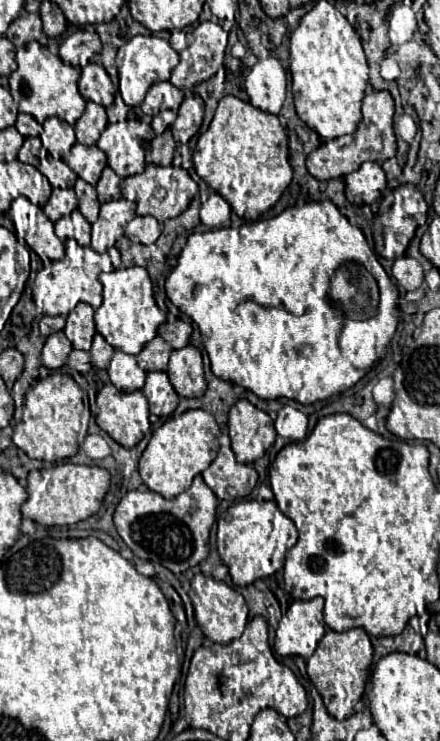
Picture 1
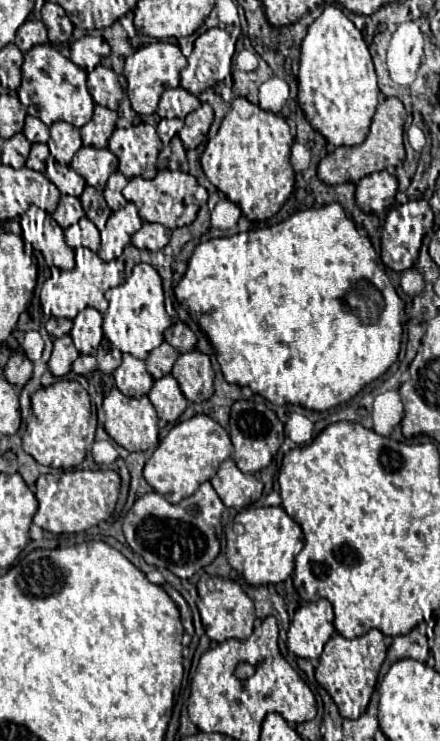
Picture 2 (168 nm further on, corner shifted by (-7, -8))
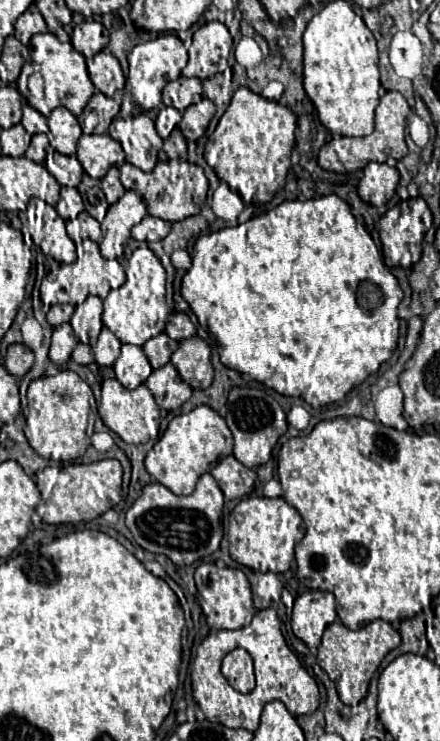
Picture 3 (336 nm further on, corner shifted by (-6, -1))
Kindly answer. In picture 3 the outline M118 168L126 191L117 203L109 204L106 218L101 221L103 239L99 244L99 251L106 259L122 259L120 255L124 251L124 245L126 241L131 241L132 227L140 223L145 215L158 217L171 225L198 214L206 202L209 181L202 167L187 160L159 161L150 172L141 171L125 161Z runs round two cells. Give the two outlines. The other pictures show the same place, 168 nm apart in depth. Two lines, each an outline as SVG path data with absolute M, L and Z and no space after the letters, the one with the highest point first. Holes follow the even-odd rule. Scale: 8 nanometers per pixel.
M187 160L159 161L150 172L141 171L125 161L122 161L118 168L124 189L135 191L146 203L148 215L167 221L170 225L198 214L206 202L209 181L202 167Z
M126 190L117 203L109 204L106 218L101 221L103 239L100 254L106 259L120 260L126 241L131 241L131 229L147 215L147 205L135 191Z

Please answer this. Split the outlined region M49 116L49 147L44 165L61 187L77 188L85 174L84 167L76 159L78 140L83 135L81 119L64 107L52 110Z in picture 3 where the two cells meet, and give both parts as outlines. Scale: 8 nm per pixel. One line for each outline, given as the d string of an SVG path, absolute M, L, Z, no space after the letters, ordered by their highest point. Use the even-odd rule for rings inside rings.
M58 107L52 110L47 117L47 124L50 127L50 145L62 153L62 155L74 155L77 151L78 140L83 135L81 119L76 118L68 109Z
M50 139L48 142L49 147L46 152L46 158L44 159L44 165L47 171L55 177L61 187L77 188L81 183L85 171L83 170L84 167L82 167L82 164L76 159L76 153L74 153L74 155L62 155L62 153L58 153L58 151L50 145Z

